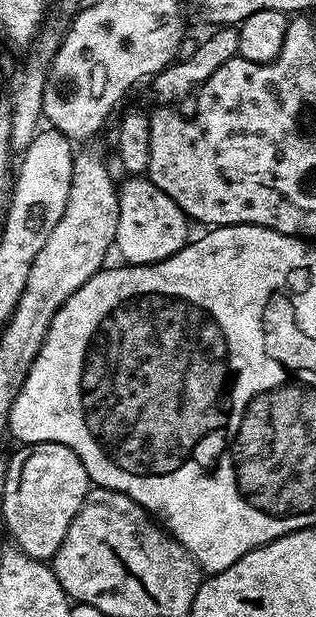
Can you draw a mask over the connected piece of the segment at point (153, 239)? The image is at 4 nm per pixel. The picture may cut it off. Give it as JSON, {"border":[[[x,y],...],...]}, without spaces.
{"border":[[[126,177],[123,180],[118,187],[118,224],[114,238],[116,251],[126,258],[123,260],[130,265],[159,263],[185,247],[191,238],[191,224],[180,205],[148,177]]]}

